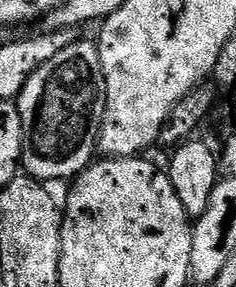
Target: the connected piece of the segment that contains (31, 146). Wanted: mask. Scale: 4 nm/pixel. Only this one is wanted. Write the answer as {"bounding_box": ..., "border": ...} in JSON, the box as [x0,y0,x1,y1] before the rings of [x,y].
{"bounding_box":[16,38,106,182],"border":[[[78,38],[73,44],[60,50],[56,58],[48,58],[48,62],[44,62],[30,75],[16,103],[26,139],[22,143],[21,162],[25,175],[43,182],[69,181],[85,168],[89,168],[99,151],[98,135],[102,133],[102,123],[106,117],[106,79],[97,43],[93,39]]]}

